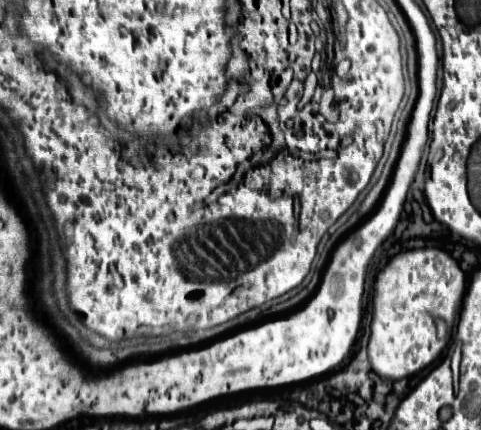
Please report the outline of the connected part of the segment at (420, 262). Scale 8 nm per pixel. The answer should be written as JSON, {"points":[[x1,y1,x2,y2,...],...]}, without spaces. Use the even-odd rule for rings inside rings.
{"points":[[442,249,405,250,390,259,374,283,374,313,368,341,368,359,374,373,383,379,396,381,428,367,450,341,450,331,456,325,465,291,465,274,458,263]]}

